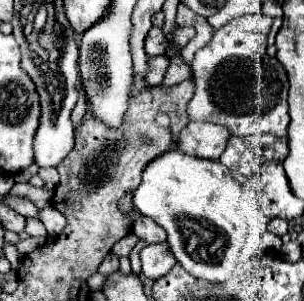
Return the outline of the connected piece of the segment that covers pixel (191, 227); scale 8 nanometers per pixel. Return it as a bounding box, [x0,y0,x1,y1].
[134,149,262,283]

